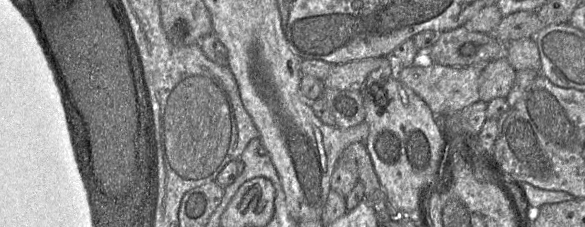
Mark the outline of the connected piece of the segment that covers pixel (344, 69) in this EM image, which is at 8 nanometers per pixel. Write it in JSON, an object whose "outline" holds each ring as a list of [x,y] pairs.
{"outline":[[[366,58],[332,65],[329,74],[322,80],[324,88],[363,91],[367,76],[382,65],[383,58]]]}

